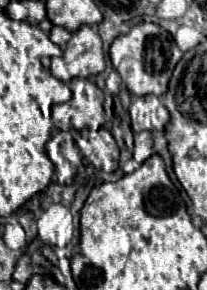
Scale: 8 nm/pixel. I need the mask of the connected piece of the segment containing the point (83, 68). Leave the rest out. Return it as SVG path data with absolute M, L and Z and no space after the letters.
M88 25L81 26L77 32L73 32L73 36L71 36L71 40L67 42L67 48L63 50L63 54L60 57L55 58L63 58L63 60L65 60L65 64L67 64L67 72L69 72L71 79L75 77L89 78L89 76L95 76L95 74L99 74L99 72L105 70L105 52L103 52L103 42L101 42L97 30Z

